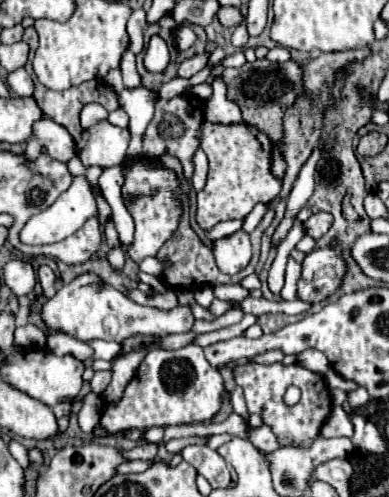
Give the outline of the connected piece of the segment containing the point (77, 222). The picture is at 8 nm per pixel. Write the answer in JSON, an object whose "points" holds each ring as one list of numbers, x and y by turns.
{"points":[[64,191,46,211,30,217,30,221,24,225,20,233,20,241,26,245,46,245,46,243,58,243,66,237,70,237,74,231,78,231,86,219,98,215,96,201,92,191]]}

